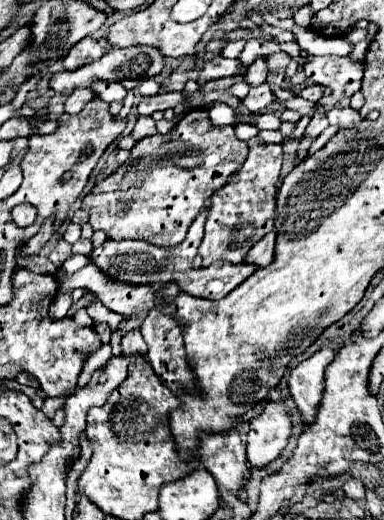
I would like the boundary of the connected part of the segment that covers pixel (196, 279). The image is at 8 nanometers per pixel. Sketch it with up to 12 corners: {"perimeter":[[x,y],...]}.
{"perimeter":[[218,261],[186,269],[182,291],[222,299],[258,265]]}

